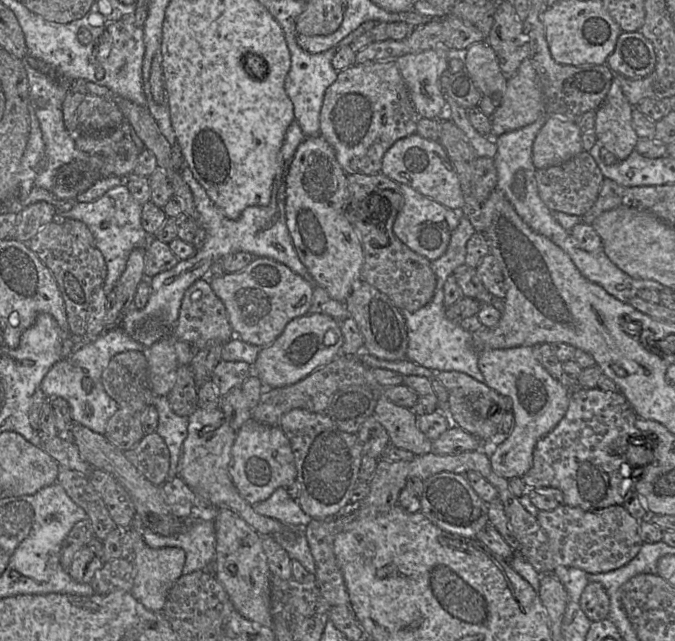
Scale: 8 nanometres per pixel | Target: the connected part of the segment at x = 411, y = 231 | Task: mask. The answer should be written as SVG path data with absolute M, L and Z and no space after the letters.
M400 184L400 189L404 204L393 224L395 236L410 249L430 261L438 259L447 250L451 234L458 226L463 214L462 208L450 209L405 184Z

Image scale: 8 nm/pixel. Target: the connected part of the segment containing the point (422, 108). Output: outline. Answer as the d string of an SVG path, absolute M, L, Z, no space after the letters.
M437 47L420 53L406 54L396 59L411 100L420 117L437 119L446 113L447 98L440 87L440 78L447 73L449 60L453 57L462 57L462 53L446 47Z

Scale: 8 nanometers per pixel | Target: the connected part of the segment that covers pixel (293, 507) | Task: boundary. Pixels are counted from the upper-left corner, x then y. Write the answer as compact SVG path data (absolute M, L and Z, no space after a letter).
M278 487L268 499L254 504L253 509L261 515L282 522L292 530L305 529L312 520L284 487Z

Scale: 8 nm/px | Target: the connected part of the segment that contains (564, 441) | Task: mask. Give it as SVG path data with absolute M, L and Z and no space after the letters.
M595 387L582 388L570 393L566 414L548 434L537 441L533 451L532 467L521 478L528 489L559 489L562 492L564 504L580 506L588 510L623 505L624 497L632 484L635 488L635 480L637 480L632 475L624 477L621 474L622 465L627 461L629 444L633 439L642 436L642 432L635 426L637 418L632 405L620 391L605 391Z

